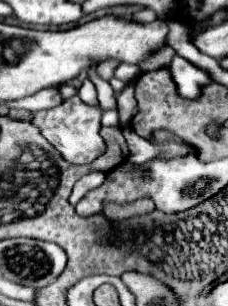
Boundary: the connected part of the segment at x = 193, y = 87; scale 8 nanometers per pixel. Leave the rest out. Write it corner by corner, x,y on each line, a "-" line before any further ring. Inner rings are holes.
176,55
168,67
178,85
178,93
186,99
198,99
202,89
212,83
212,77
204,69
192,65
180,55

